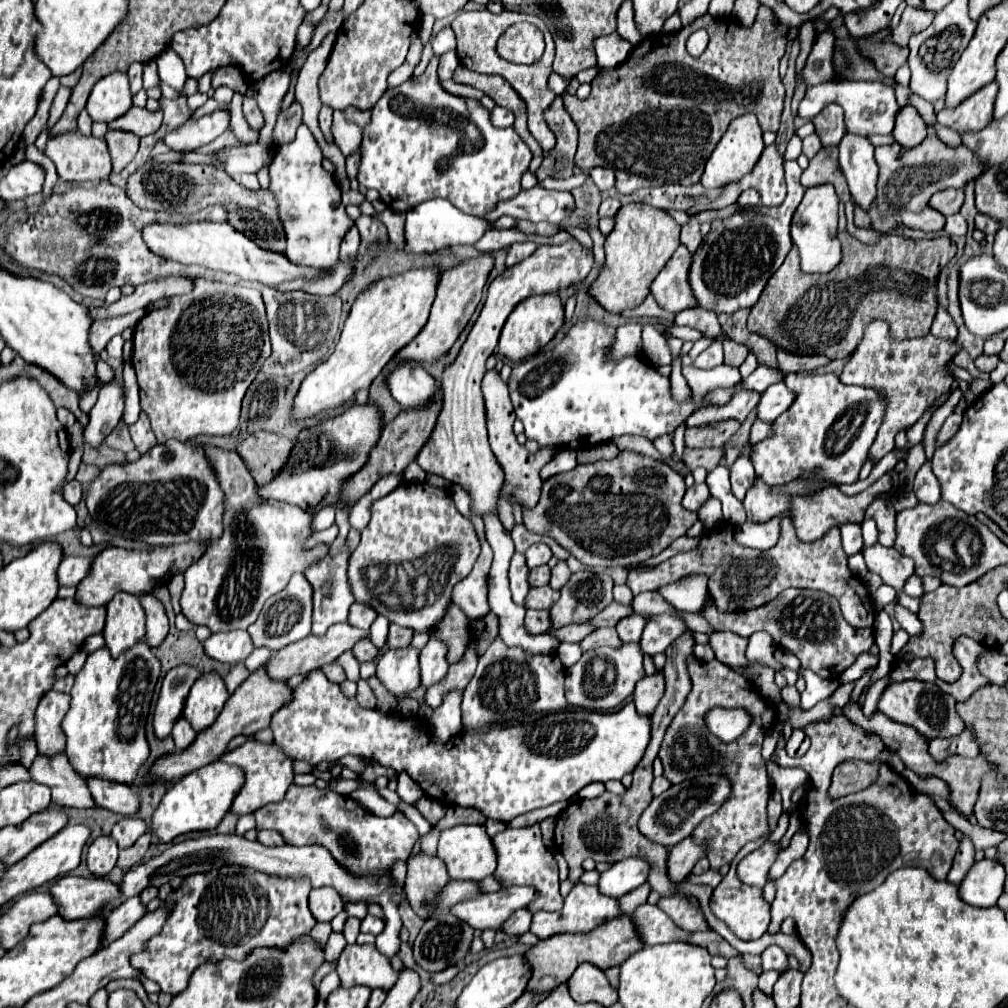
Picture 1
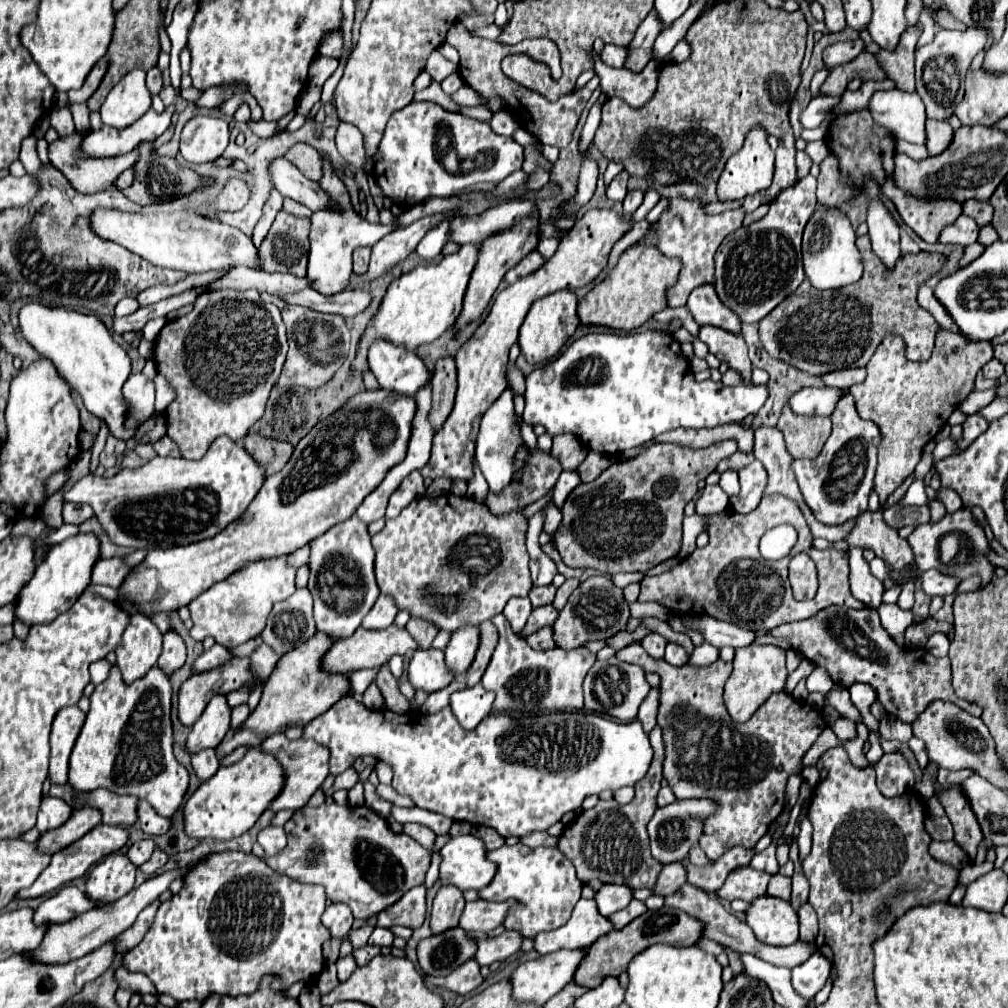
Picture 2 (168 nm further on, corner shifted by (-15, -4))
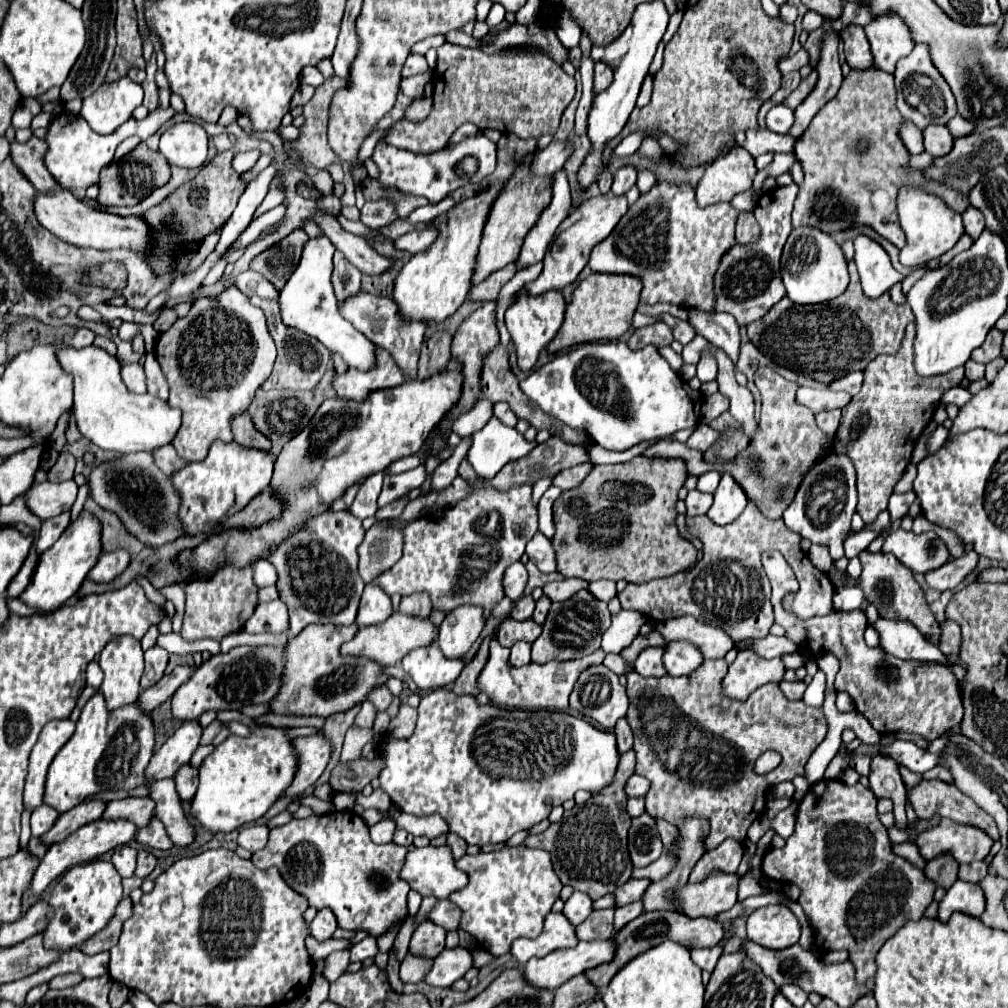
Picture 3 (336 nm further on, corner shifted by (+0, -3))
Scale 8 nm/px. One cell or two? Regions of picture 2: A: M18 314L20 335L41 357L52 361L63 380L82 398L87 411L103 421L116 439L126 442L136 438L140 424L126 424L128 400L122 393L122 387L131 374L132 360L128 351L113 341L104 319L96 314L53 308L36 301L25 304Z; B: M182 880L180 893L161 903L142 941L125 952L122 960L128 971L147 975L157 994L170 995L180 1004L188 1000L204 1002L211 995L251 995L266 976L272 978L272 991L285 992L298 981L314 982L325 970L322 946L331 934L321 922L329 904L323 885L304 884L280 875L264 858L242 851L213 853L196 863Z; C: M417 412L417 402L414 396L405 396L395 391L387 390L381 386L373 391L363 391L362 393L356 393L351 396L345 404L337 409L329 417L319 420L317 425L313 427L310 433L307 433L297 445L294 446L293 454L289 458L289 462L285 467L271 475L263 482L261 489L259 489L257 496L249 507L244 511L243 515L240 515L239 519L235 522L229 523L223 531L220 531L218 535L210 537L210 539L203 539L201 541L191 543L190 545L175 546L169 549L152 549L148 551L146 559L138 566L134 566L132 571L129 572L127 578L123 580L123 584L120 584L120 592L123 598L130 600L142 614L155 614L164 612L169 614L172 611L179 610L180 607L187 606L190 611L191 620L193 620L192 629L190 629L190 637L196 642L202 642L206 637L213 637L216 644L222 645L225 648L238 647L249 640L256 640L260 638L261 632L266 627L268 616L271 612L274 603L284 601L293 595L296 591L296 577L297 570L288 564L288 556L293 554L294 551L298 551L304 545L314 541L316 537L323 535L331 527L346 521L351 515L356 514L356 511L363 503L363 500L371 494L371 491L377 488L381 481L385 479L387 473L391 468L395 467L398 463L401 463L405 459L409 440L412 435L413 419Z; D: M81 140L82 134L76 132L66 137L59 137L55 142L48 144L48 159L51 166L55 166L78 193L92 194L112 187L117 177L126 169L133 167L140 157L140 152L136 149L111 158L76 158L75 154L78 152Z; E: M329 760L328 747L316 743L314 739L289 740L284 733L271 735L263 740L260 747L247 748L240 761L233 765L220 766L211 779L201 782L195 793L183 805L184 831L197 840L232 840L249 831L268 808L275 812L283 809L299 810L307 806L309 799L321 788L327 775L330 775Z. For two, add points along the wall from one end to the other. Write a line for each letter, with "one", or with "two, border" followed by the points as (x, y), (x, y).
A: one
B: one
C: two, border (287, 556), (256, 559), (208, 587), (186, 605)
D: one
E: two, border (259, 747), (276, 758), (284, 774), (283, 786), (279, 794), (269, 804), (270, 807)

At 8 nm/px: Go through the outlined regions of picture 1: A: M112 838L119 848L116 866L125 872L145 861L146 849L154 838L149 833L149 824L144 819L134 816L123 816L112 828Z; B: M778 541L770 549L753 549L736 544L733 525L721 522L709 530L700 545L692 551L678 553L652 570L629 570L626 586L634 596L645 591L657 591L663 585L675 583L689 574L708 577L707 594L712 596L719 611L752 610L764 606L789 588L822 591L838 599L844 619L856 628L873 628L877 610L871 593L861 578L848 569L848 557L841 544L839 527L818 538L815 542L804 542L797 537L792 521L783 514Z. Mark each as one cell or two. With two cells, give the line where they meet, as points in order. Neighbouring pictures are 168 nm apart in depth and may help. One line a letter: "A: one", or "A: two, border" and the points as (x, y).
A: two, border (148, 830), (131, 845), (119, 849)
B: one

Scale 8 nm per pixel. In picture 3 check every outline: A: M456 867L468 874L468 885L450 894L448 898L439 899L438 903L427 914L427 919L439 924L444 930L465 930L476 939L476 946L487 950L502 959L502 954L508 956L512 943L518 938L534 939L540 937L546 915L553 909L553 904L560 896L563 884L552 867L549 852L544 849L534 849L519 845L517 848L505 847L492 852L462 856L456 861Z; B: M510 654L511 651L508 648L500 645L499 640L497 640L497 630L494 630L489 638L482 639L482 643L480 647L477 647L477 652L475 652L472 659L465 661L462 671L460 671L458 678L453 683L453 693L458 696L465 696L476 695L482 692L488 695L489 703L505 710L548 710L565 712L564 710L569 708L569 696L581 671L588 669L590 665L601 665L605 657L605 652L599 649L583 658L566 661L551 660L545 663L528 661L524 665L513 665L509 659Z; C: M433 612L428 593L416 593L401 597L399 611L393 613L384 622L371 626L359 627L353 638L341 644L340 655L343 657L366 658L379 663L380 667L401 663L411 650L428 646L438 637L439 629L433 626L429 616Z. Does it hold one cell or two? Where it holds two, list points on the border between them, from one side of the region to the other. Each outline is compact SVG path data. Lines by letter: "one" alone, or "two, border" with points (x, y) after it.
A: two, border (447, 898), (462, 912), (459, 927)
B: two, border (489, 638), (487, 660), (476, 678), (476, 688), (479, 691)
C: two, border (399, 611), (408, 616), (428, 619)

